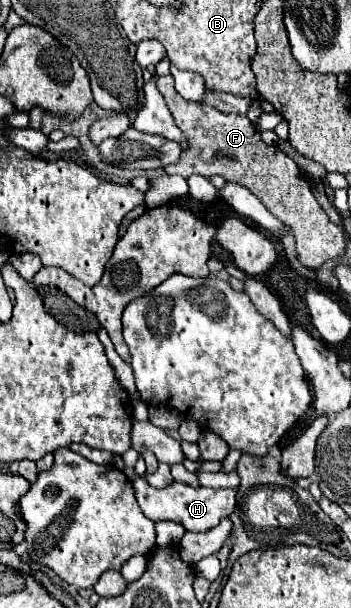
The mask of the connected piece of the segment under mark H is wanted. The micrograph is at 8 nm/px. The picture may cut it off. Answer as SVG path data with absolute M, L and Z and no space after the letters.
M134 479L132 485L136 491L138 505L148 519L176 521L186 531L194 531L194 533L204 533L216 527L222 517L228 517L236 509L236 489L206 489L206 487L194 489L186 483L176 483L176 481L164 489L154 489L144 479Z

